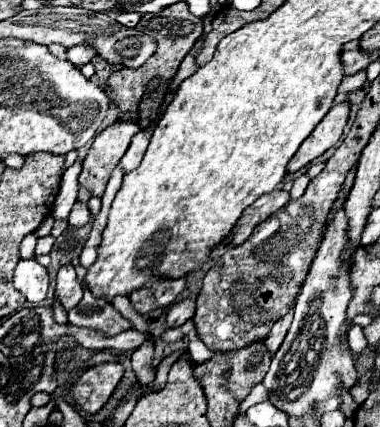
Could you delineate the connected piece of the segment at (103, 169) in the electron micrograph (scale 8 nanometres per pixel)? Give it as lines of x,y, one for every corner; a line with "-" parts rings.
118,121
110,127
106,127
100,135
96,135
96,139
84,159
84,169
80,173
82,189
78,193
78,201
88,203
88,199
92,195
102,197
112,169
124,157
132,137
138,131
140,131
140,127
136,123

